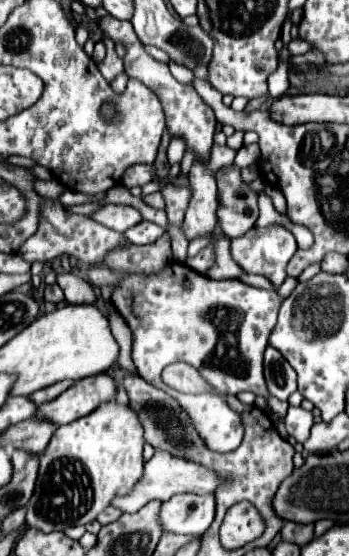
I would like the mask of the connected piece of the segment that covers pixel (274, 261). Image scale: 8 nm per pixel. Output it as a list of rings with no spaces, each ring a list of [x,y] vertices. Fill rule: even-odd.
[[[268,225],[268,227],[253,227],[244,235],[232,241],[232,257],[236,257],[236,263],[246,271],[254,275],[264,275],[274,283],[278,289],[282,281],[286,279],[286,265],[296,253],[296,239],[294,235],[282,227],[282,225]]]

